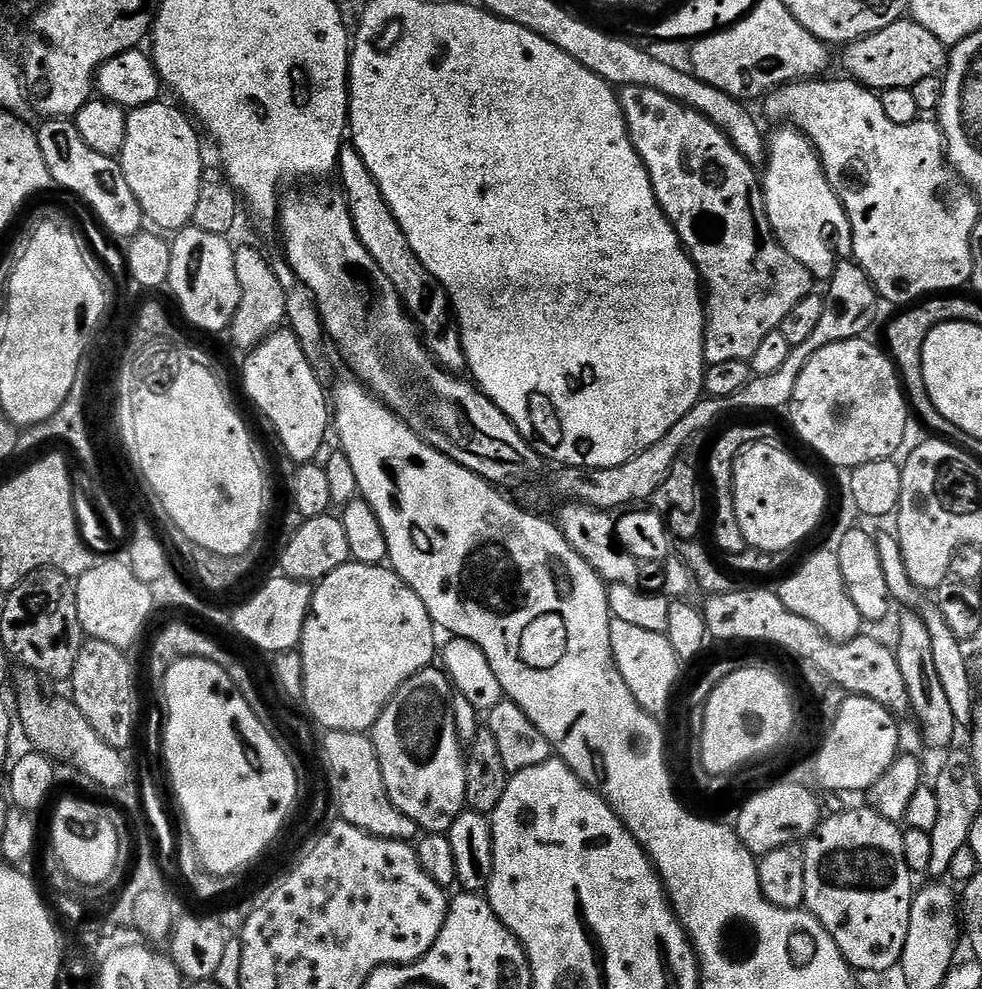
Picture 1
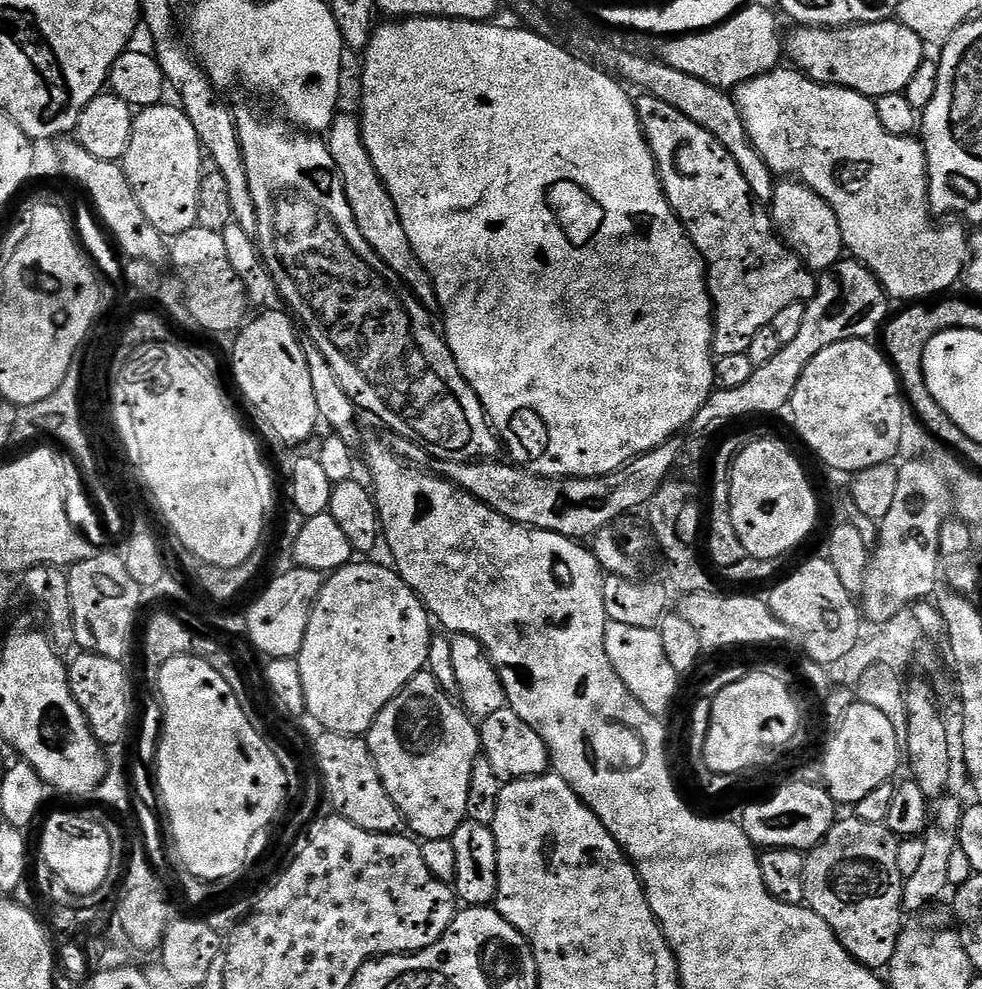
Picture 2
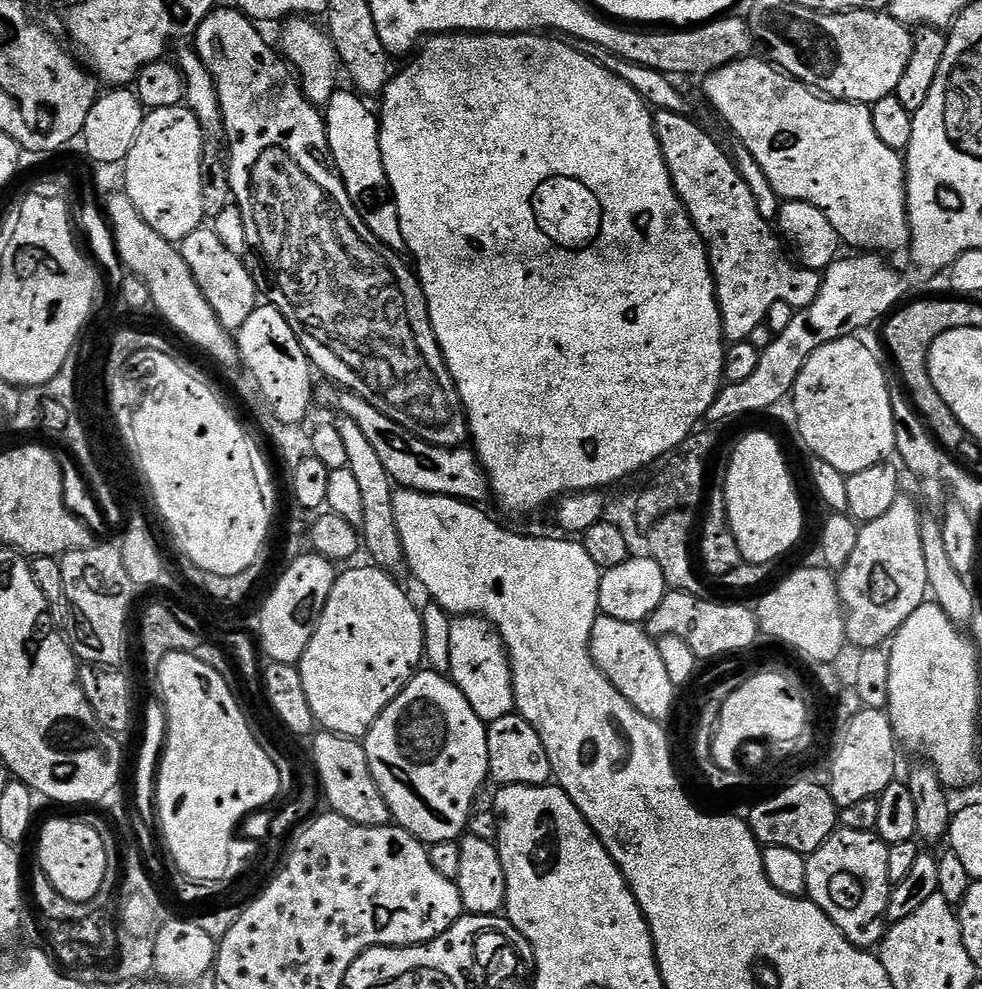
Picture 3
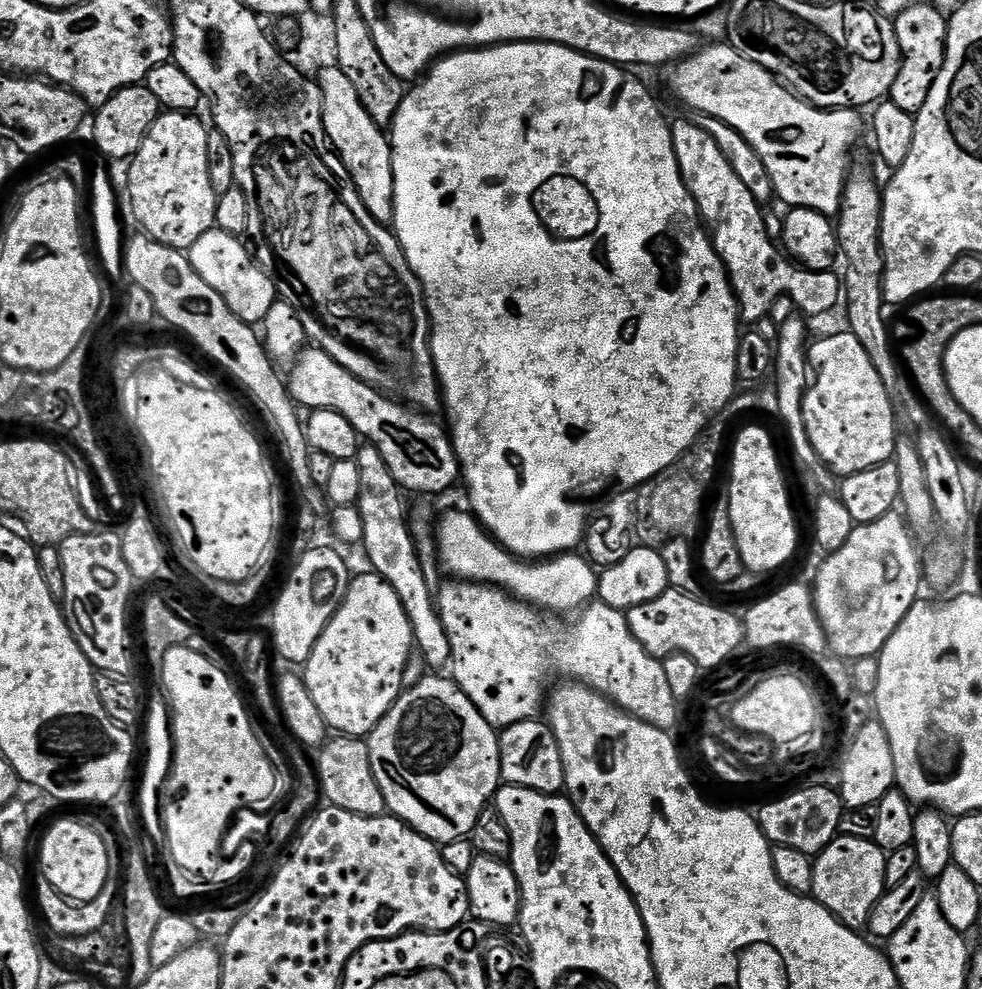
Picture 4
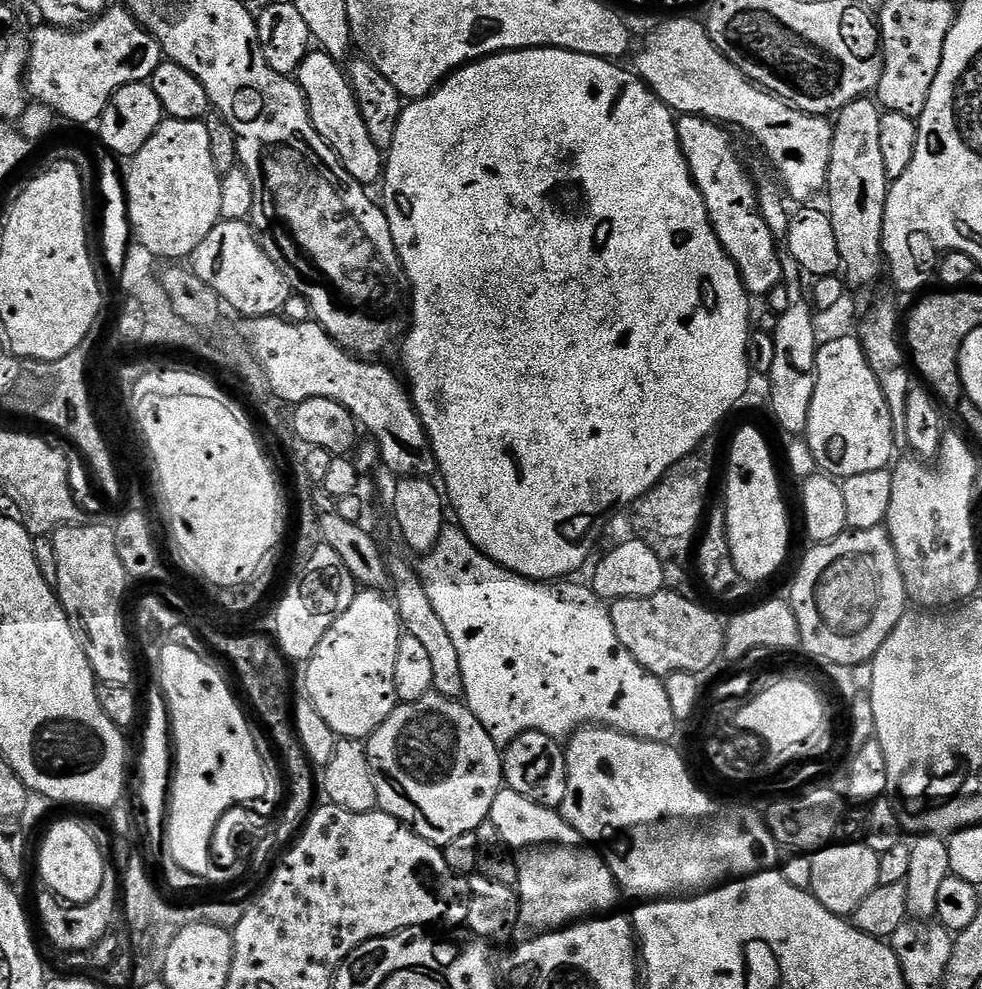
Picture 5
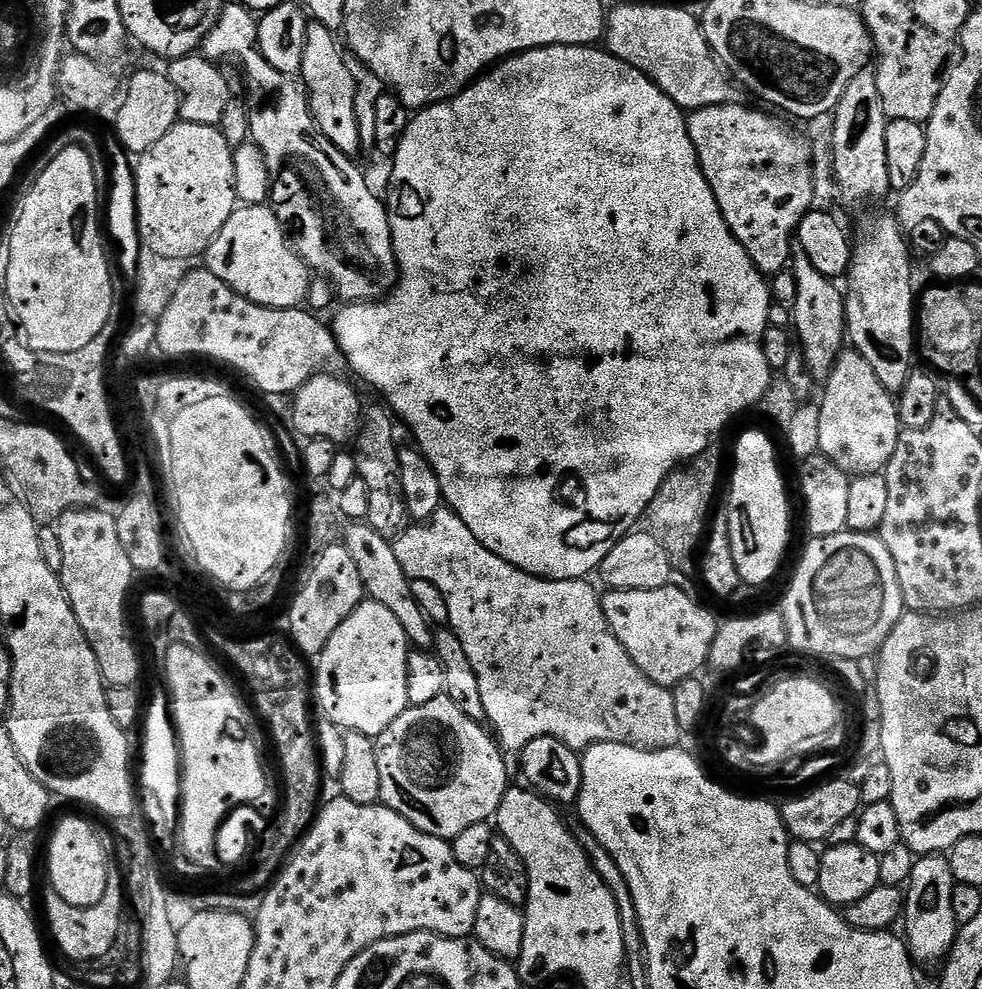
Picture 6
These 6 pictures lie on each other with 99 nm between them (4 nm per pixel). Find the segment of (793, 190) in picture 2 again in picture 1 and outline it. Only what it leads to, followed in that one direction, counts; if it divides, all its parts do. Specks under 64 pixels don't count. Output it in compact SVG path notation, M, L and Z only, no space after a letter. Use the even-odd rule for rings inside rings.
M780 126L776 133L771 133L768 140L768 158L762 172L762 187L764 189L764 205L772 232L776 241L786 249L790 258L794 258L817 281L827 282L832 279L834 270L841 260L852 256L852 227L850 218L828 181L816 147L803 136L797 128Z

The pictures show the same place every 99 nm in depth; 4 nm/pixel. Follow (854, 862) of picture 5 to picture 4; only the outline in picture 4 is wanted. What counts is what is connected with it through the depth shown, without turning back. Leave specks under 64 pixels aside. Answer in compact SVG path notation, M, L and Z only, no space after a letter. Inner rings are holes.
M837 835L836 839L831 840L815 857L812 866L812 896L848 928L863 929L874 906L883 898L886 891L887 861L886 853L876 845L875 840Z

